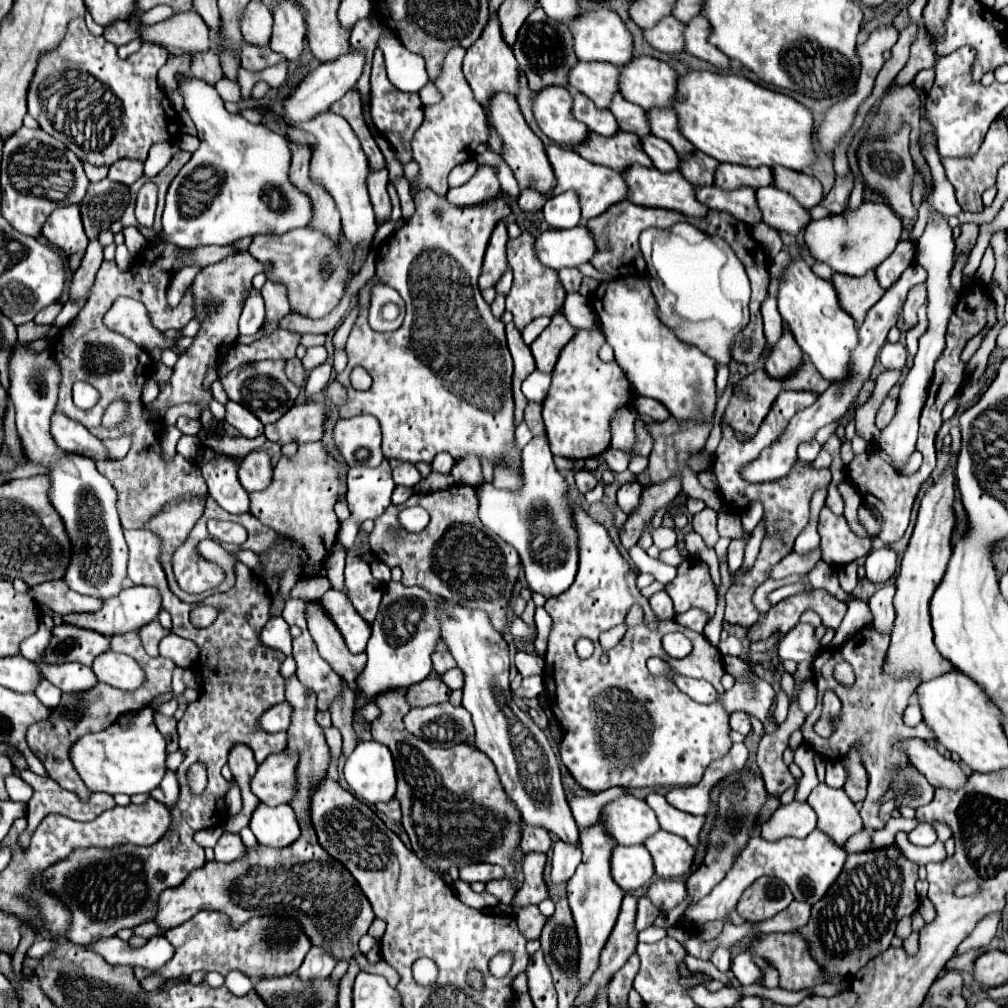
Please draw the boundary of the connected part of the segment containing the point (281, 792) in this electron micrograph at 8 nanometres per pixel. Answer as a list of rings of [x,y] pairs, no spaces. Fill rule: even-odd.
[[[288,749],[268,755],[250,783],[252,793],[270,807],[292,803],[296,795],[298,757],[298,753],[292,753]]]

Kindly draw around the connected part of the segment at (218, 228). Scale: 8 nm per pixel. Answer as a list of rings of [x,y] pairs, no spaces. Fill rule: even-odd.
[[[186,73],[178,75],[178,91],[184,99],[184,109],[188,111],[198,129],[200,149],[180,169],[176,181],[172,181],[168,189],[162,215],[164,241],[186,249],[196,249],[204,245],[232,245],[234,241],[242,237],[254,237],[256,233],[282,235],[290,229],[306,227],[312,219],[312,205],[308,197],[296,187],[292,187],[292,183],[288,181],[290,147],[286,137],[268,129],[266,125],[252,125],[244,117],[228,113],[216,89],[202,79],[190,77]],[[198,167],[212,167],[216,173],[222,175],[222,193],[212,197],[210,203],[196,201],[190,195],[192,191],[184,189],[186,179]],[[270,189],[282,193],[286,201],[284,207],[270,207],[270,199],[266,195]]]

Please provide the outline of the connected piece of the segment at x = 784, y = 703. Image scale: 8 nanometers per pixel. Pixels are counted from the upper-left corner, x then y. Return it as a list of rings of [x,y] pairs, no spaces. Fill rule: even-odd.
[[[780,691],[778,695],[776,695],[776,709],[774,709],[774,713],[772,715],[776,715],[776,723],[782,723],[784,721],[784,717],[786,717],[786,713],[788,713],[788,697],[786,697],[786,693],[784,691]]]

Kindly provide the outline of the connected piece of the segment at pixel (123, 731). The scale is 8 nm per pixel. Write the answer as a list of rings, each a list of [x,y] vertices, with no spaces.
[[[146,707],[138,713],[138,717],[132,721],[130,727],[120,727],[120,725],[110,725],[110,729],[104,729],[100,733],[90,733],[84,735],[82,739],[76,741],[76,745],[70,751],[72,763],[86,783],[90,791],[104,791],[110,795],[116,793],[126,793],[126,795],[136,795],[136,793],[150,793],[156,789],[166,773],[166,741],[156,729],[152,721],[154,709]]]

